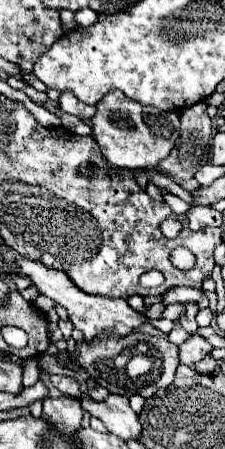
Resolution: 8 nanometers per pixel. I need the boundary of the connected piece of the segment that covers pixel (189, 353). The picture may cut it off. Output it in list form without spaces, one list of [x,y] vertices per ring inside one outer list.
[[[191,335],[189,341],[185,341],[183,345],[179,345],[179,363],[189,367],[189,369],[195,369],[195,363],[203,359],[203,349],[199,347],[191,347],[191,341],[205,341],[203,337],[197,337],[197,335]]]

